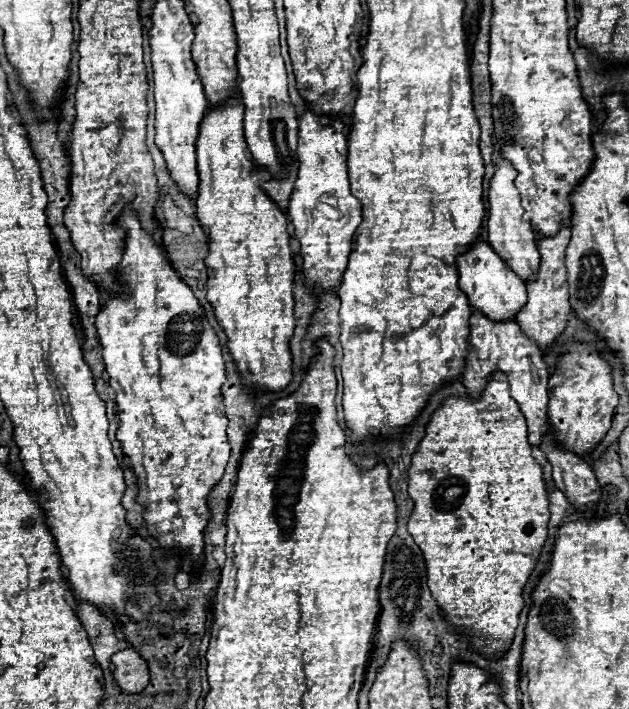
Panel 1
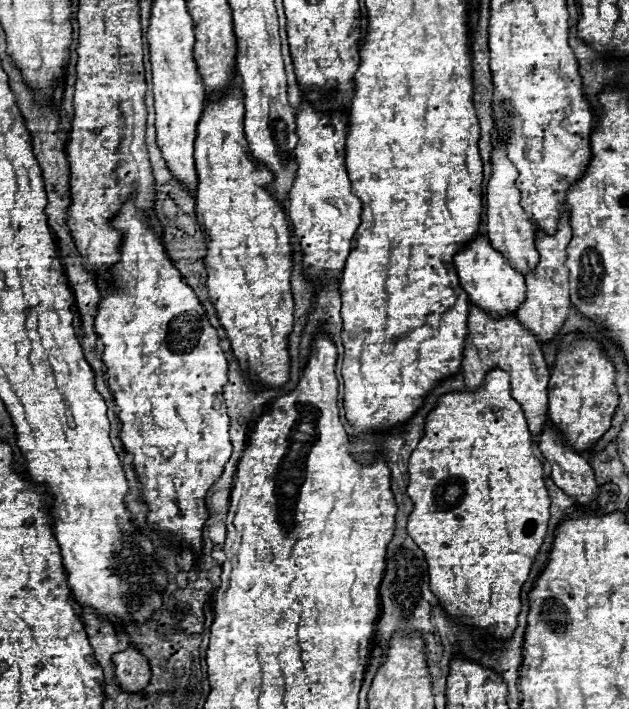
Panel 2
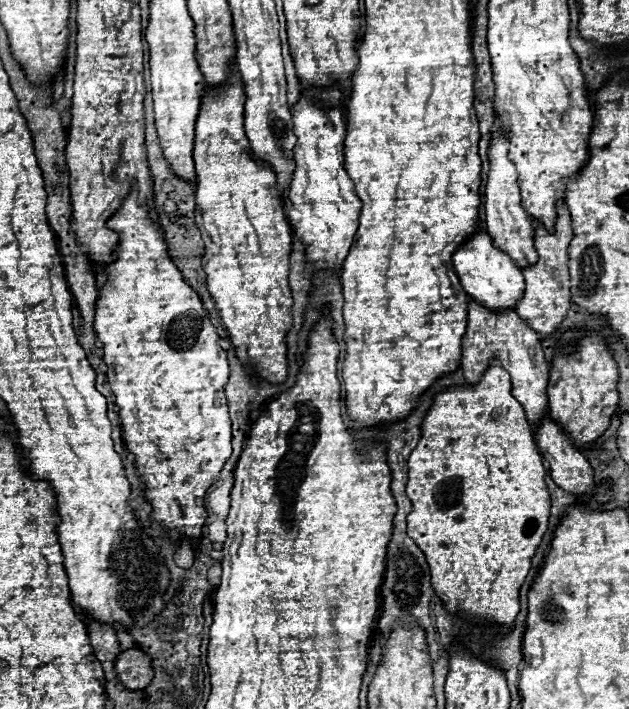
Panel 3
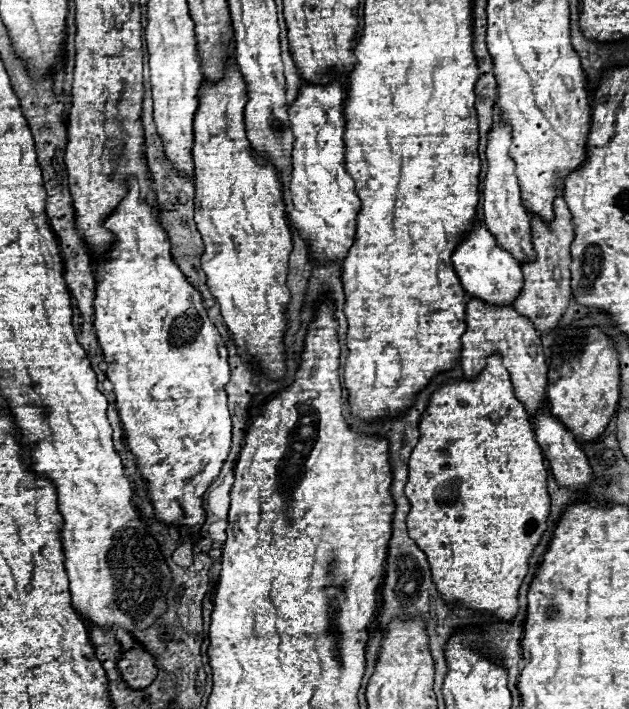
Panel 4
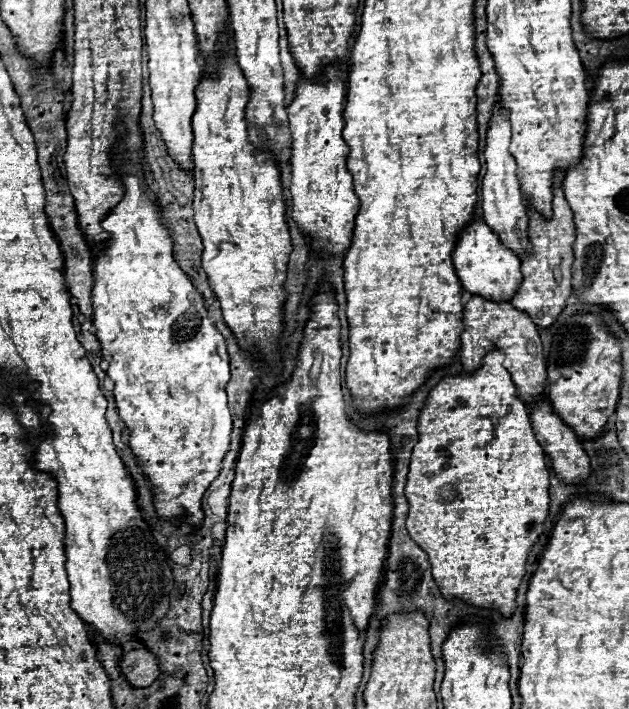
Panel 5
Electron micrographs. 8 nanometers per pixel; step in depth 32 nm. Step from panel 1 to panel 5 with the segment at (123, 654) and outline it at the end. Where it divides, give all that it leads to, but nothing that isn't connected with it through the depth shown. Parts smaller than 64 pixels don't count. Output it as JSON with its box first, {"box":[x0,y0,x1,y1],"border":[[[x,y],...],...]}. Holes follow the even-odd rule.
{"box":[120,648,160,688],"border":[[[144,648],[126,652],[122,656],[122,660],[120,660],[120,668],[122,668],[122,674],[126,676],[126,680],[134,688],[150,686],[158,678],[158,674],[160,674],[156,656],[150,654],[148,650],[144,650]]]}

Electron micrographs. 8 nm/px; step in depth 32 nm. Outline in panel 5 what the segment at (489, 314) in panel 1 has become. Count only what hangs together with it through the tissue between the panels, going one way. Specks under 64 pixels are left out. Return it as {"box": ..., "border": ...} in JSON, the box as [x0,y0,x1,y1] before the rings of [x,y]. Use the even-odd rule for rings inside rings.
{"box":[452,218,522,302],"border":[[[482,218],[474,220],[466,230],[460,232],[458,244],[452,252],[456,274],[470,294],[478,294],[492,302],[510,302],[514,298],[514,290],[522,284],[522,272],[520,272],[520,260],[504,248],[498,240],[498,236],[484,224]]]}

